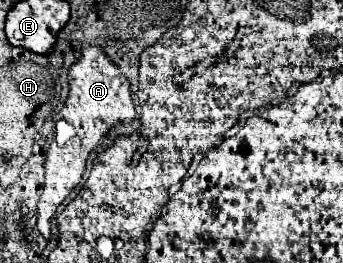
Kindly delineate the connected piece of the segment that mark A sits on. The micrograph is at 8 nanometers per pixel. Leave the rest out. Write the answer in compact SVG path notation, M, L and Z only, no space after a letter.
M84 47L82 59L72 65L70 95L66 107L56 115L56 137L50 145L46 159L46 185L38 203L38 229L46 241L50 241L50 219L72 189L80 183L90 153L100 145L108 131L122 123L132 123L136 117L134 103L130 99L130 83L120 69L102 53L100 47Z

